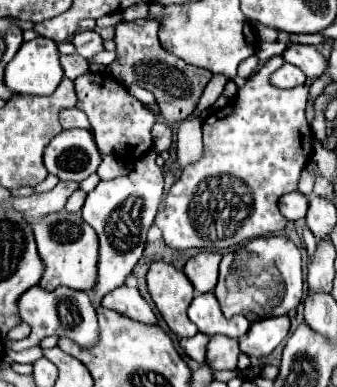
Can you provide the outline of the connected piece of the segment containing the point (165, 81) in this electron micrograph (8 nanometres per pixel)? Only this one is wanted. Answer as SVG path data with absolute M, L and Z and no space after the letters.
M151 17L137 19L131 23L127 23L127 21L119 23L117 37L115 37L117 57L111 65L107 65L107 73L111 73L111 77L115 77L115 81L119 81L125 87L139 85L139 87L151 91L157 99L161 121L167 125L173 125L177 121L185 121L187 117L191 117L205 85L209 83L209 79L213 75L203 67L189 65L189 63L181 61L179 57L167 53L159 45L157 31L159 31L159 21L155 21Z

